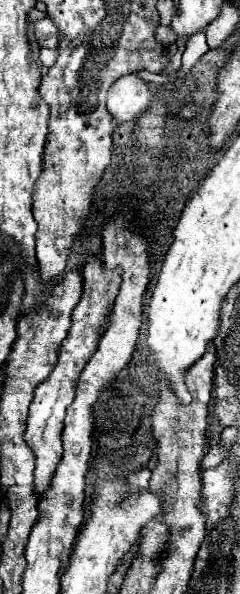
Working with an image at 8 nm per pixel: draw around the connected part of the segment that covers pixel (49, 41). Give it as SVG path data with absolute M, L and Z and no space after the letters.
M38 20L34 24L34 36L42 48L56 48L60 42L60 30L50 20Z

